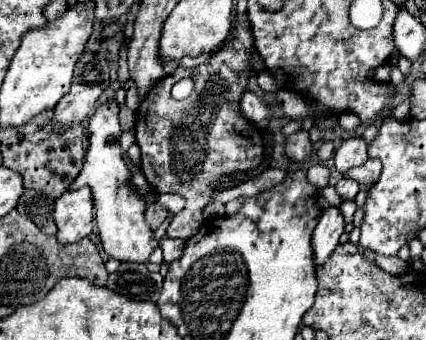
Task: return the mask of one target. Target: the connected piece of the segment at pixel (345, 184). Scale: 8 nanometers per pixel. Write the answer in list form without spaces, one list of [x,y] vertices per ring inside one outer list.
[[[341,179],[341,181],[335,185],[335,190],[341,195],[341,199],[353,201],[360,191],[360,187],[355,181],[351,181],[351,179]]]

